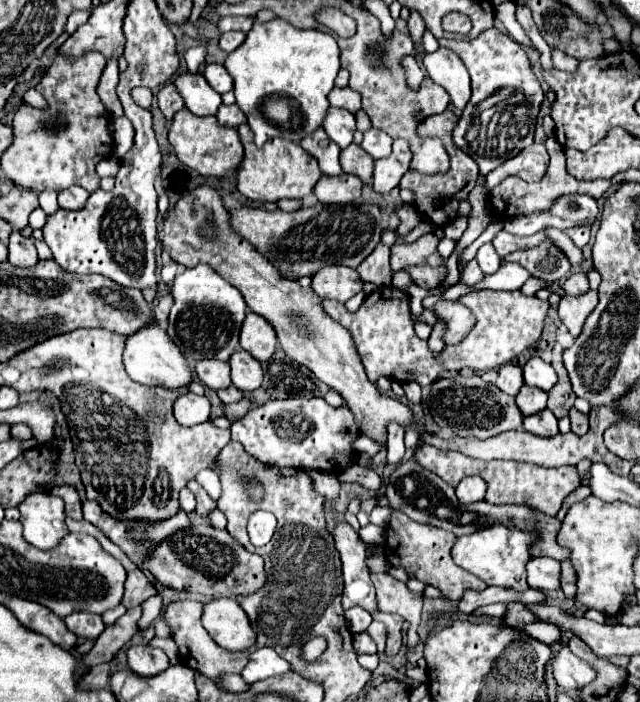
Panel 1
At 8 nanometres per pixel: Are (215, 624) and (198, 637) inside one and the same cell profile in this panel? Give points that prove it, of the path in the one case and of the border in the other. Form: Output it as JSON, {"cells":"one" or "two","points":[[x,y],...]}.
{"cells":"two","points":[[204,603],[202,626],[218,646],[232,652],[253,649]]}

